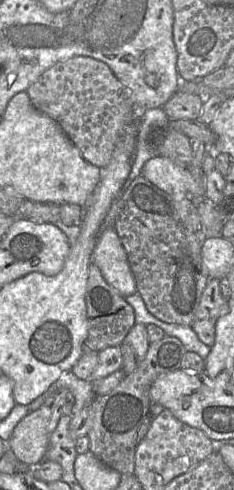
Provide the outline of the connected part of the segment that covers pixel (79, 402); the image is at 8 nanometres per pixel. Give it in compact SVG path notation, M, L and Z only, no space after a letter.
M71 369L63 372L62 375L53 384L51 384L43 394L28 405L29 412L33 412L38 409L48 396L59 389L67 389L74 397L74 405L71 415L76 415L84 407L90 406L95 398L93 382L90 380L79 379L75 376Z

